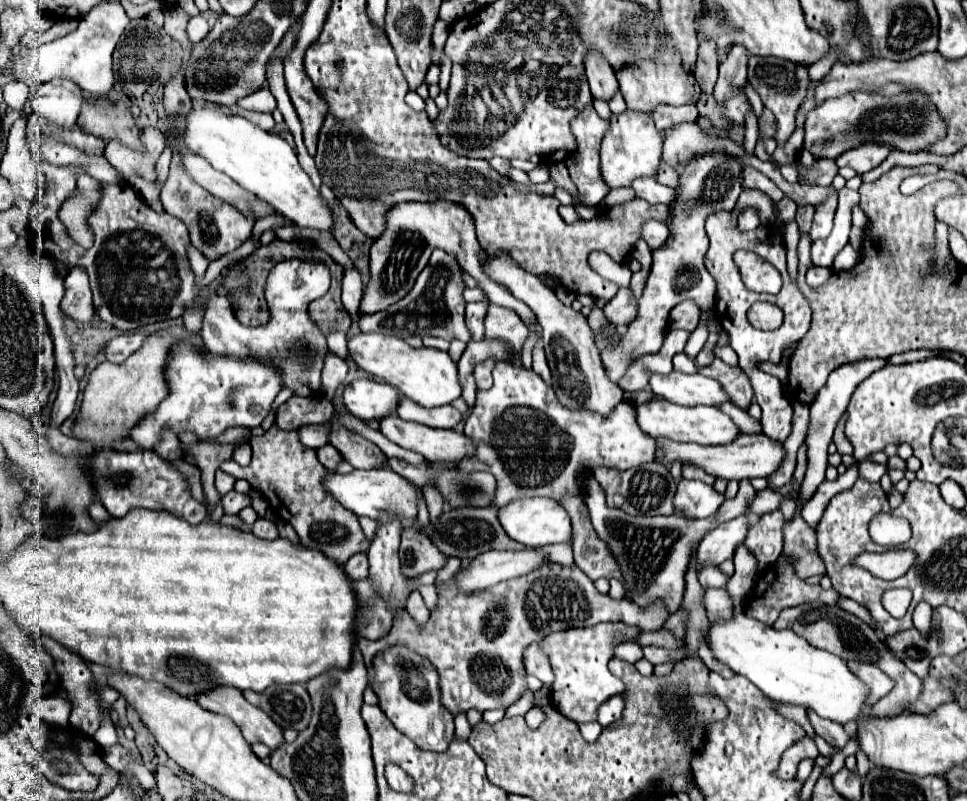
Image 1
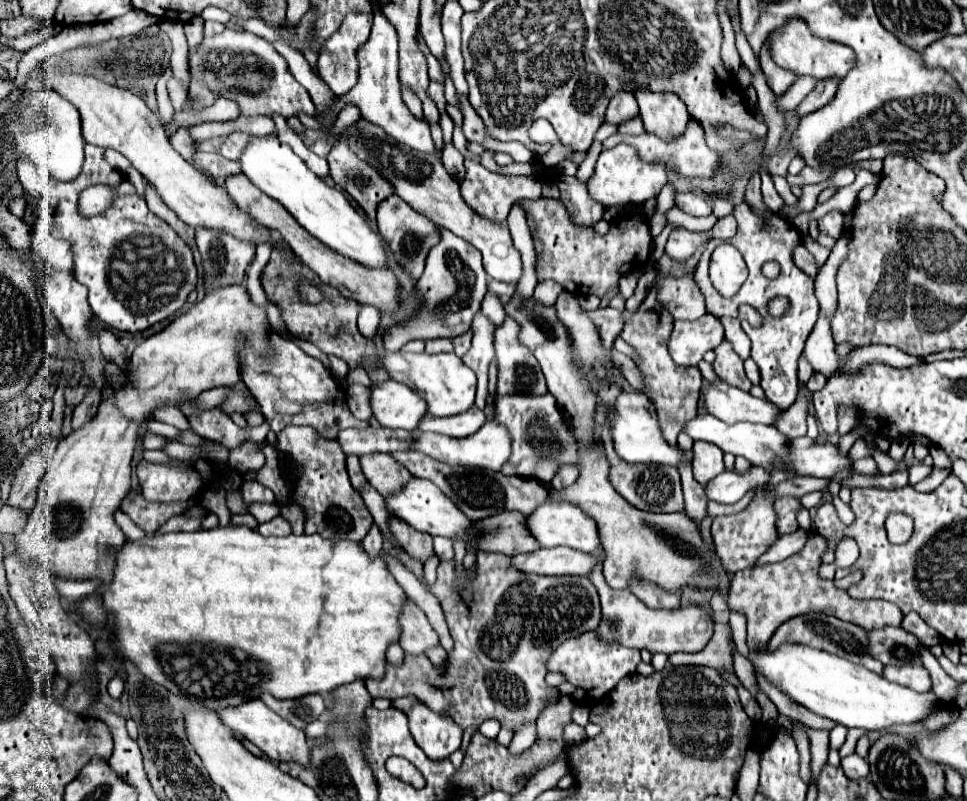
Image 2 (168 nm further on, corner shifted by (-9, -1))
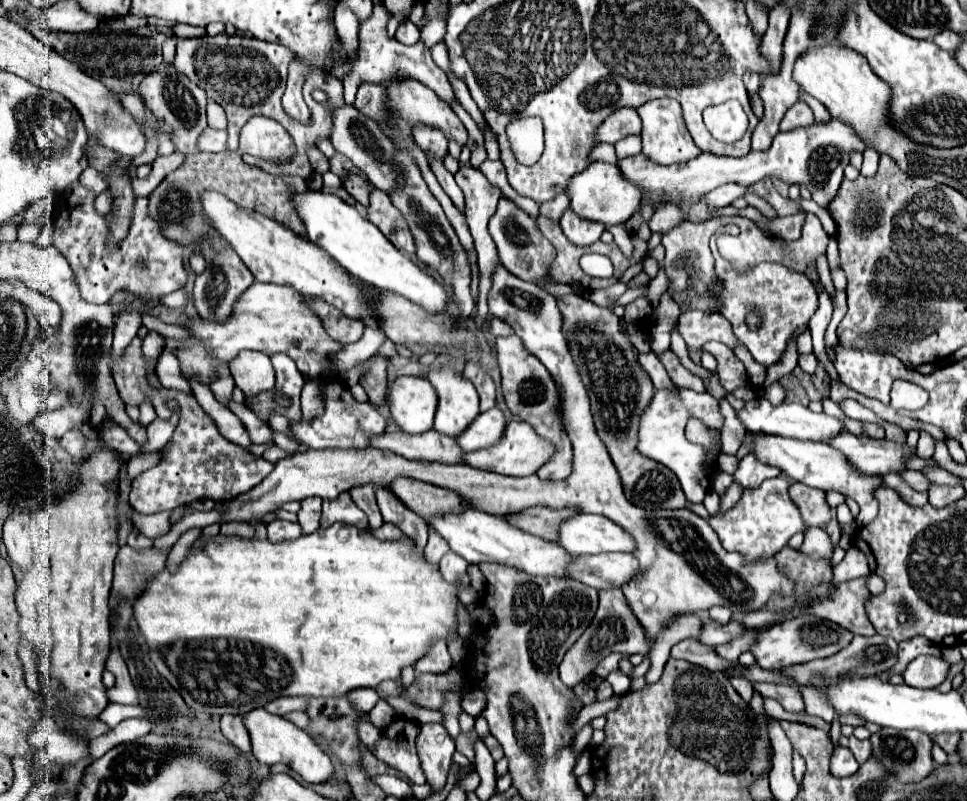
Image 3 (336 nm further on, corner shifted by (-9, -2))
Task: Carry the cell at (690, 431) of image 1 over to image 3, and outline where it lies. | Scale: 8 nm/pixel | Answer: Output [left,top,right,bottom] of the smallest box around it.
[752,436,882,526]

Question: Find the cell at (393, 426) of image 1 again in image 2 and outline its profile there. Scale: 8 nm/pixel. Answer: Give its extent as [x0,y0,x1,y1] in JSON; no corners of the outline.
[410,421,510,471]

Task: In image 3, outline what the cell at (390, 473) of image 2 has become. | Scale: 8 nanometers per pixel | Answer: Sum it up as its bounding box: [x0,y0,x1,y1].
[388,478,468,518]

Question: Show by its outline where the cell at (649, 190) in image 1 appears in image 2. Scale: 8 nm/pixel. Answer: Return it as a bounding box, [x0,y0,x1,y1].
[674,193,712,217]

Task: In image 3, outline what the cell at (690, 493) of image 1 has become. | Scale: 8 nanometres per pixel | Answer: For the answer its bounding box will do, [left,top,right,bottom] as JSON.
[734,454,780,488]

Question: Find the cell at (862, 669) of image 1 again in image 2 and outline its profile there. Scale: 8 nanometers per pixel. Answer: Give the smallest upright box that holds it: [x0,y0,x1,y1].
[882,665,932,691]

